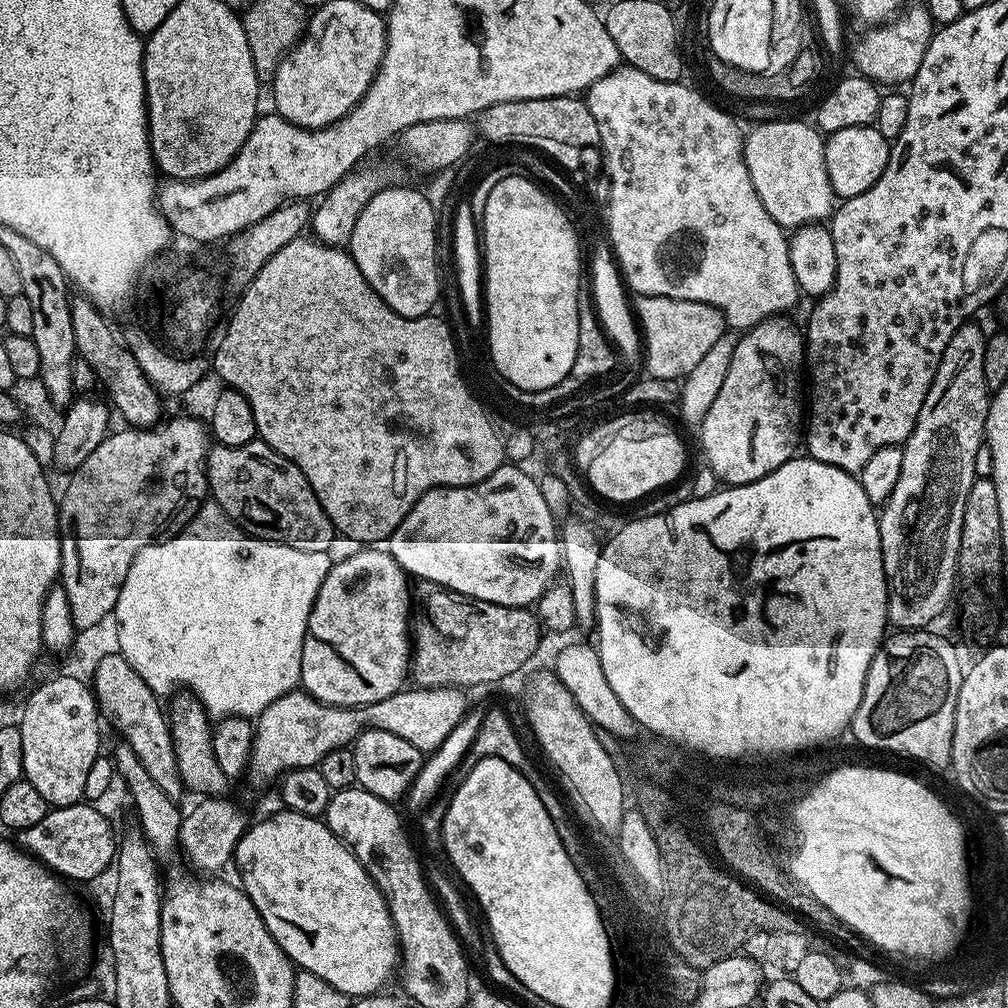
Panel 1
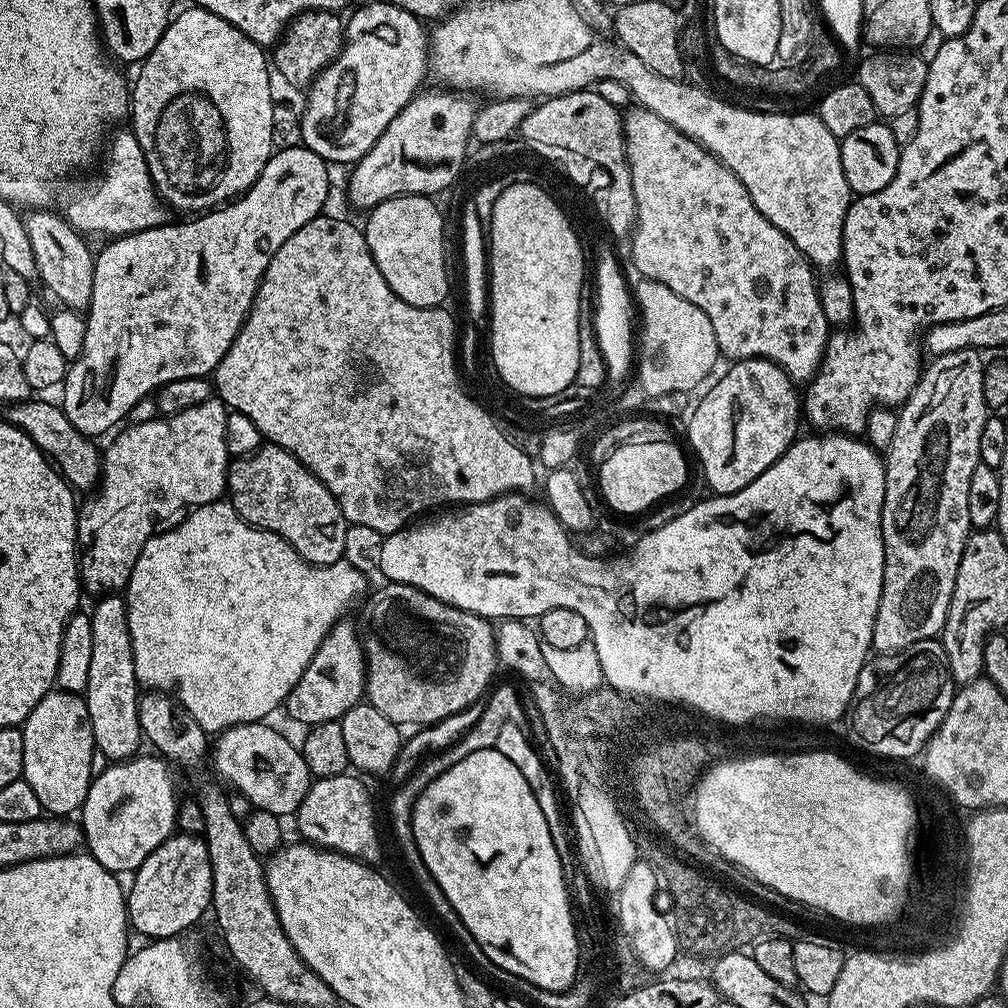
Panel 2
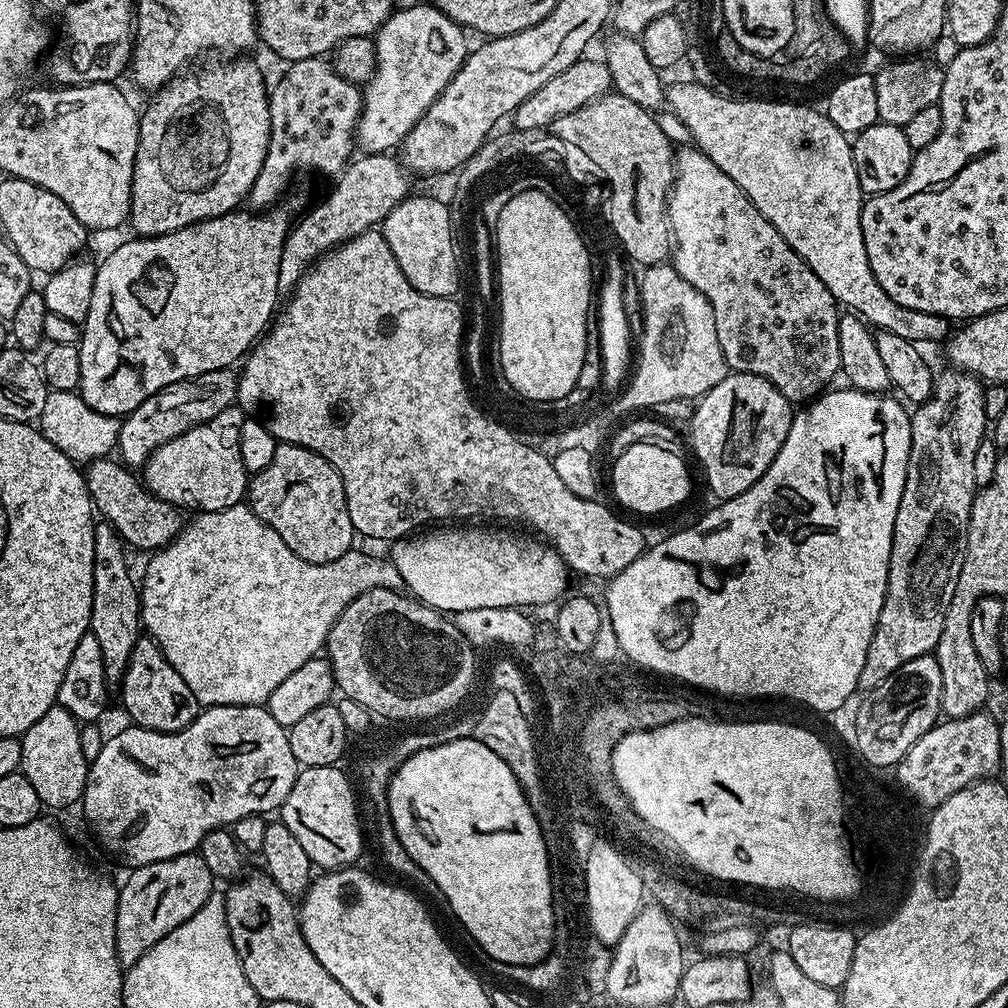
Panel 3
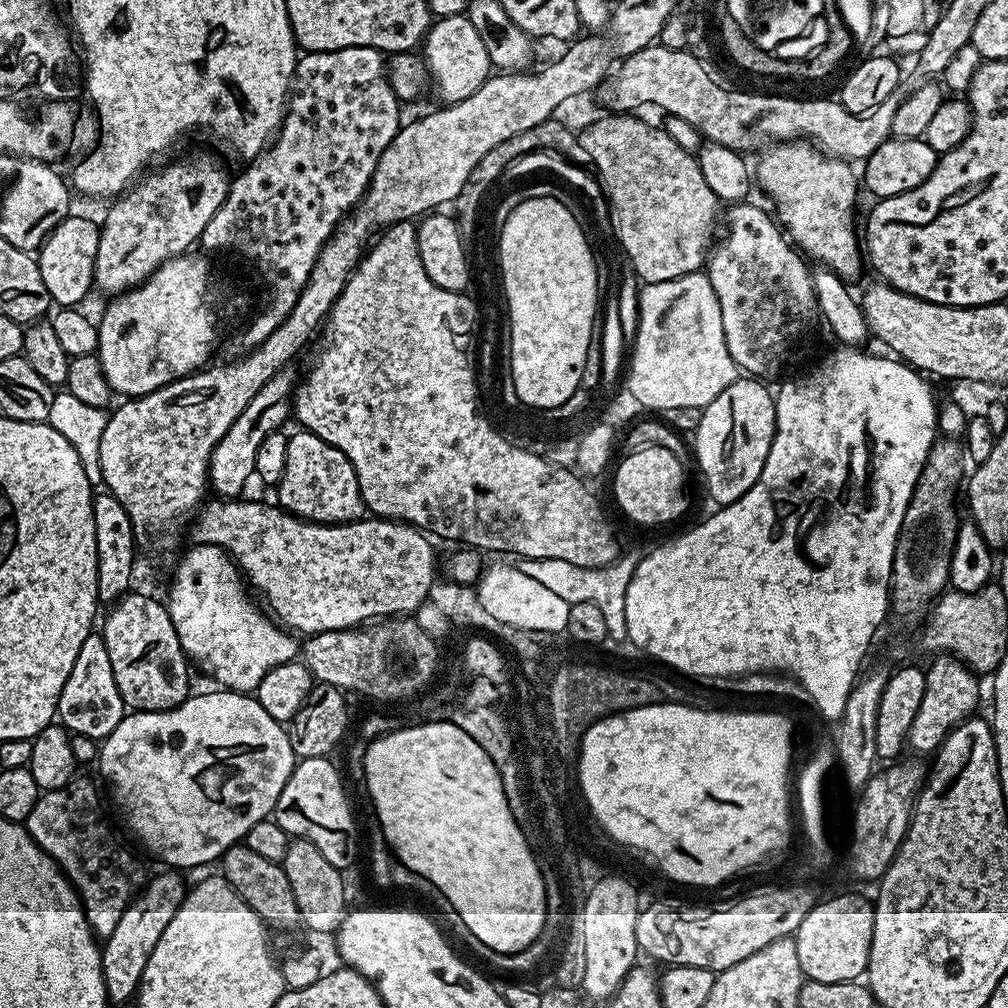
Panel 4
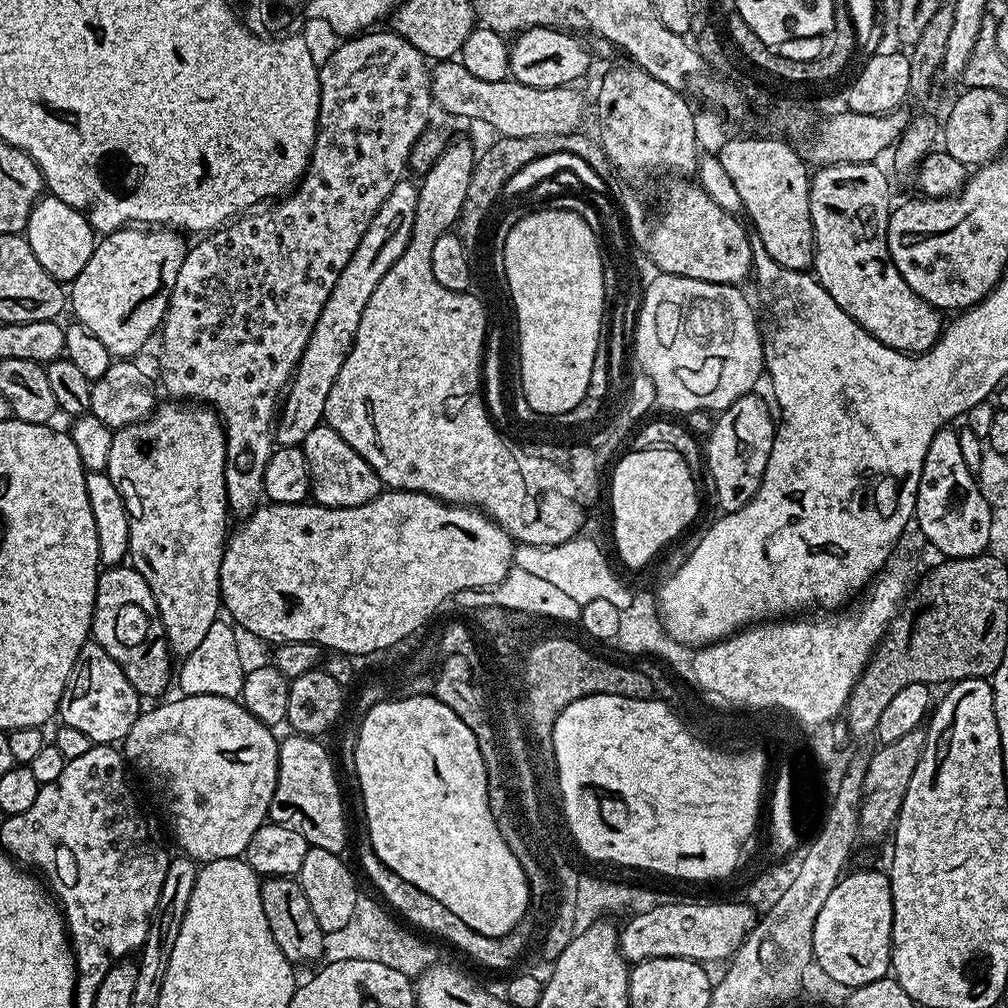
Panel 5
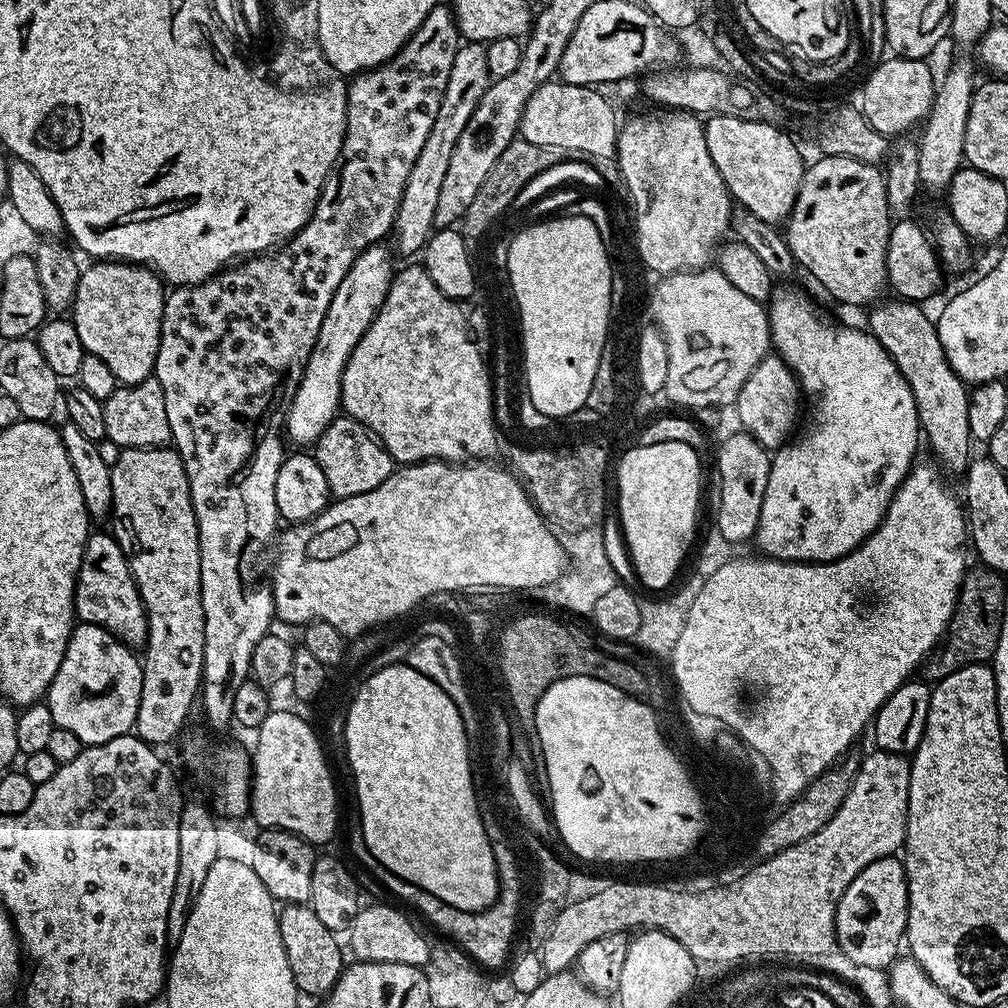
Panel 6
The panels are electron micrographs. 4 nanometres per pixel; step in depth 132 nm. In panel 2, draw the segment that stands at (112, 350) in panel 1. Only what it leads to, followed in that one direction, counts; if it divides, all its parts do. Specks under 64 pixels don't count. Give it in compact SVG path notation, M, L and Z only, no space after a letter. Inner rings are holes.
M32 210L23 217L24 229L30 238L30 246L34 250L34 258L36 259L36 272L39 279L44 279L44 284L61 300L59 302L65 309L87 309L88 304L92 301L94 294L94 266L96 261L94 259L93 249L88 249L88 244L83 235L77 232L63 215L56 214L56 216L40 216L39 211Z

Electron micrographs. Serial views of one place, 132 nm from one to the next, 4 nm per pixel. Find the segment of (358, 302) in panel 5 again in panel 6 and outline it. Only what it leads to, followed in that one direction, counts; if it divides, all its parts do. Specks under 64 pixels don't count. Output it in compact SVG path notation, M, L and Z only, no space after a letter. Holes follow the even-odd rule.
M480 42L461 43L460 48L454 54L454 66L450 66L450 78L446 78L446 90L442 94L442 106L438 106L438 118L434 118L434 126L430 129L430 138L426 138L426 146L422 146L422 154L418 154L418 158L410 170L410 178L406 178L400 207L396 212L392 238L395 238L400 253L406 256L414 252L419 253L431 236L435 225L439 191L442 188L443 180L446 179L446 169L450 166L450 154L454 154L454 146L458 142L458 137L466 128L470 114L474 114L474 110L489 83L488 53L485 45Z

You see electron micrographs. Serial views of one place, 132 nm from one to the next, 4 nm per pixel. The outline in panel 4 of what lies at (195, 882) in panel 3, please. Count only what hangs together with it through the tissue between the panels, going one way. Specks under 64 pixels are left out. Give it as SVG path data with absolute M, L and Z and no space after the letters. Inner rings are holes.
M164 870L161 876L156 876L145 883L136 899L128 905L114 934L108 936L102 944L102 974L106 982L108 999L113 1005L124 1004L135 997L142 974L146 970L146 962L150 962L150 954L154 946L158 946L158 938L162 938L162 930L170 926L170 918L180 909L180 904L186 895L186 884L179 880L179 875Z

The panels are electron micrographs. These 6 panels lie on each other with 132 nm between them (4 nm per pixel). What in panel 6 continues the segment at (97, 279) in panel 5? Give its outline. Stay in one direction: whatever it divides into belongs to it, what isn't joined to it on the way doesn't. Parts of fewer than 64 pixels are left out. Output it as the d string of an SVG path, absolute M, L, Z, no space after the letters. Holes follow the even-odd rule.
M114 260L95 263L81 271L76 296L72 299L70 319L78 330L78 338L82 338L82 346L87 355L102 358L102 362L110 366L110 371L120 384L137 384L149 379L156 371L166 288L160 285L163 284L161 277L143 263Z

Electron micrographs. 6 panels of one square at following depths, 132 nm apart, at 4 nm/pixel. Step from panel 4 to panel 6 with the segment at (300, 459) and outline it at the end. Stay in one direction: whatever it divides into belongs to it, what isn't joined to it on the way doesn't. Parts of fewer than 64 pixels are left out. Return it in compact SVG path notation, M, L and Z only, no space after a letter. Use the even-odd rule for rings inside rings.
M347 414L336 415L330 426L326 426L326 430L315 442L314 455L326 476L331 495L336 498L366 494L366 490L382 486L382 482L386 482L386 478L390 478L394 471L392 455L367 428Z

